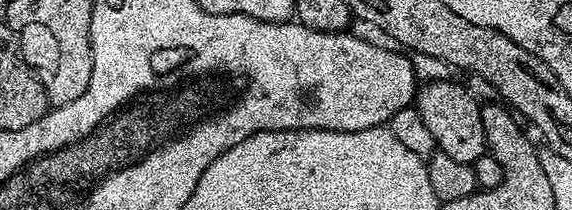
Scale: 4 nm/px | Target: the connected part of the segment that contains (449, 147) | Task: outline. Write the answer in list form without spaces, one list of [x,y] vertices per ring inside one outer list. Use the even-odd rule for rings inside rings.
[[[433,80],[430,84],[422,83],[415,97],[415,107],[419,118],[431,130],[431,138],[435,138],[437,148],[447,158],[455,158],[455,162],[474,164],[481,156],[486,155],[485,135],[483,134],[483,122],[481,121],[481,104],[461,84],[453,80]]]

